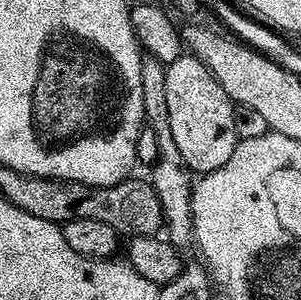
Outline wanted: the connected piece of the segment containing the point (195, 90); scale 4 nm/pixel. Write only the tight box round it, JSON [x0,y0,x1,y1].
[164,55,238,175]

